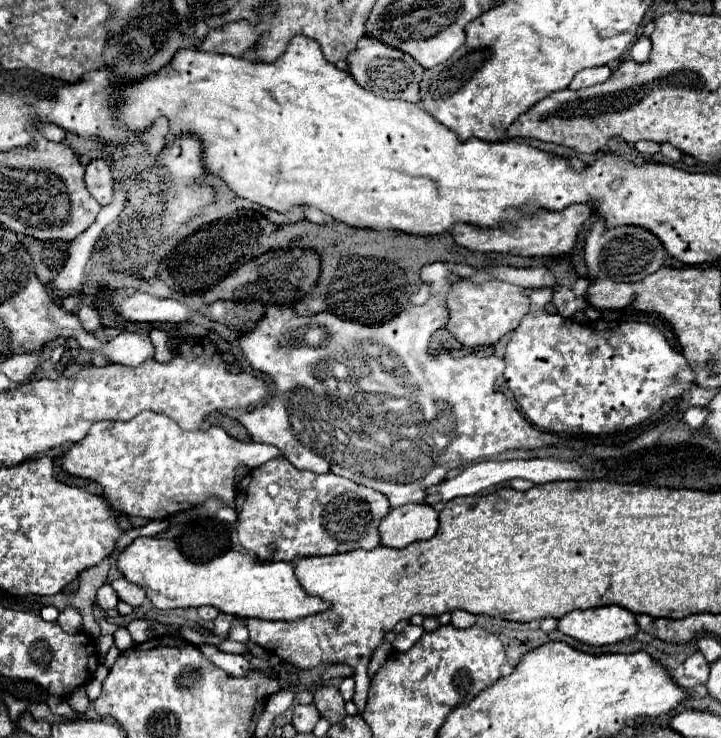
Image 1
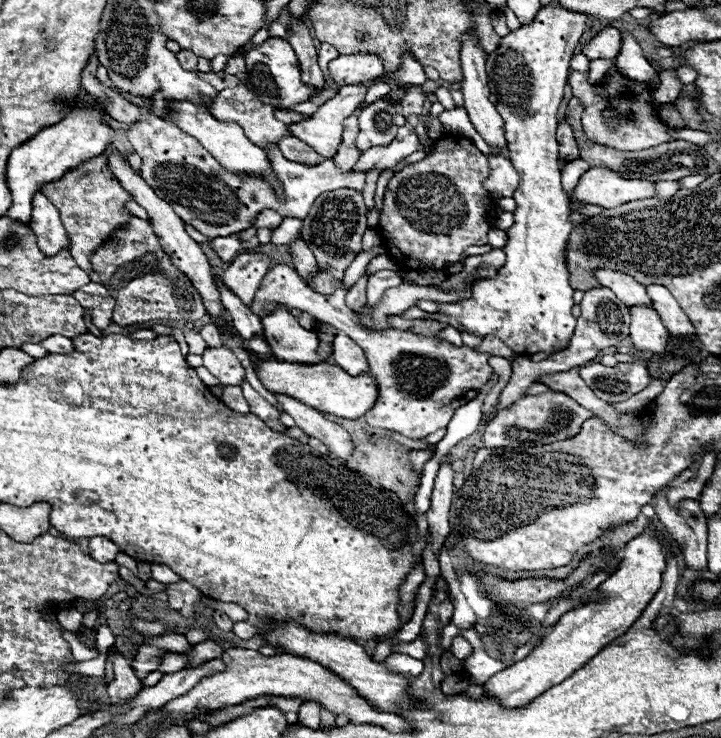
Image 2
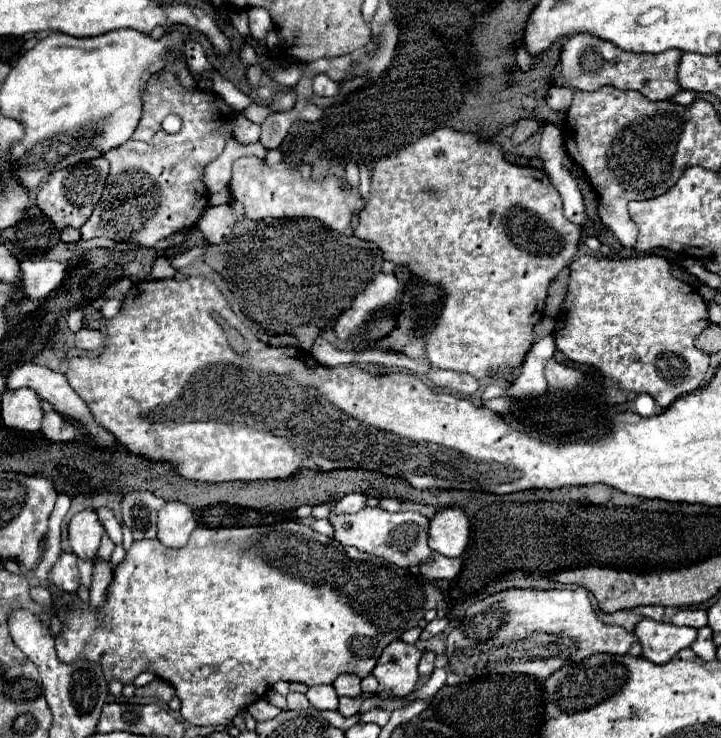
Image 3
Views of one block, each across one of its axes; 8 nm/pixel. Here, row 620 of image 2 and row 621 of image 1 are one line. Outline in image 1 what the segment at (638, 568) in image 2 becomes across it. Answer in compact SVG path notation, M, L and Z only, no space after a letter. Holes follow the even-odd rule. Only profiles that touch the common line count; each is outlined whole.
M620 606L574 610L558 620L558 630L590 646L614 644L634 636L640 628L636 616Z

